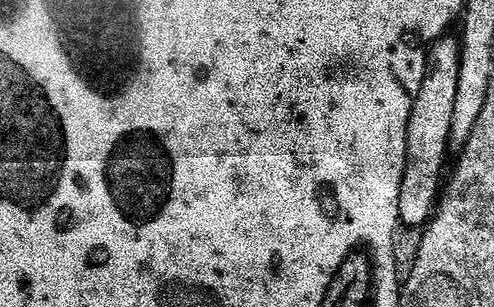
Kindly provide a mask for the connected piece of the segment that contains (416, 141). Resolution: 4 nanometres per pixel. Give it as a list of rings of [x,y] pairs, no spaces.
[[[448,34],[435,41],[429,49],[427,79],[421,82],[421,90],[415,99],[413,114],[409,114],[407,131],[407,161],[401,178],[399,222],[404,229],[419,228],[430,224],[439,206],[445,173],[448,171],[447,152],[451,148],[453,109],[457,103],[457,84],[461,82],[461,58],[463,46],[458,35]]]

